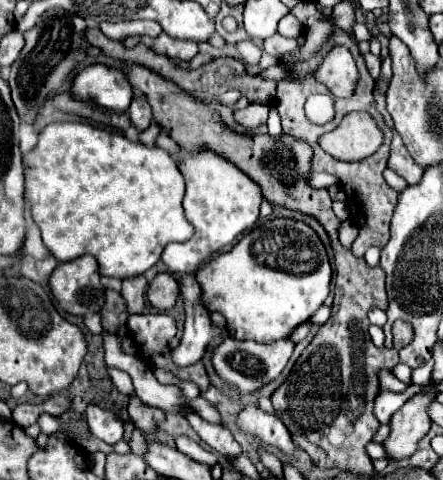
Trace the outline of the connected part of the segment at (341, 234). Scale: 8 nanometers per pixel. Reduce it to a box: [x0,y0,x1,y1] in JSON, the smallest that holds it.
[338,219,358,247]

